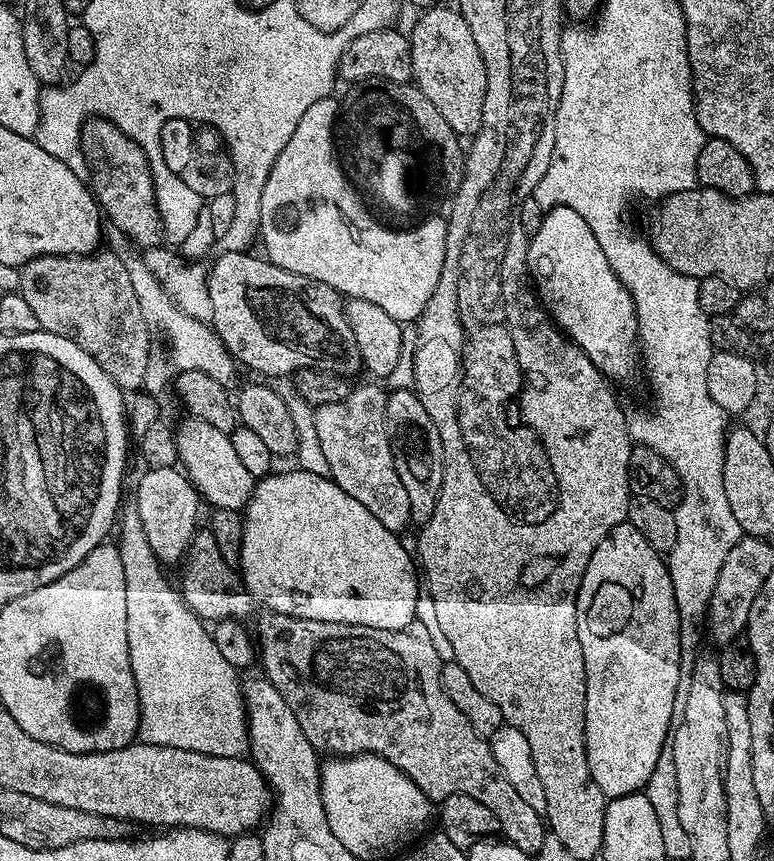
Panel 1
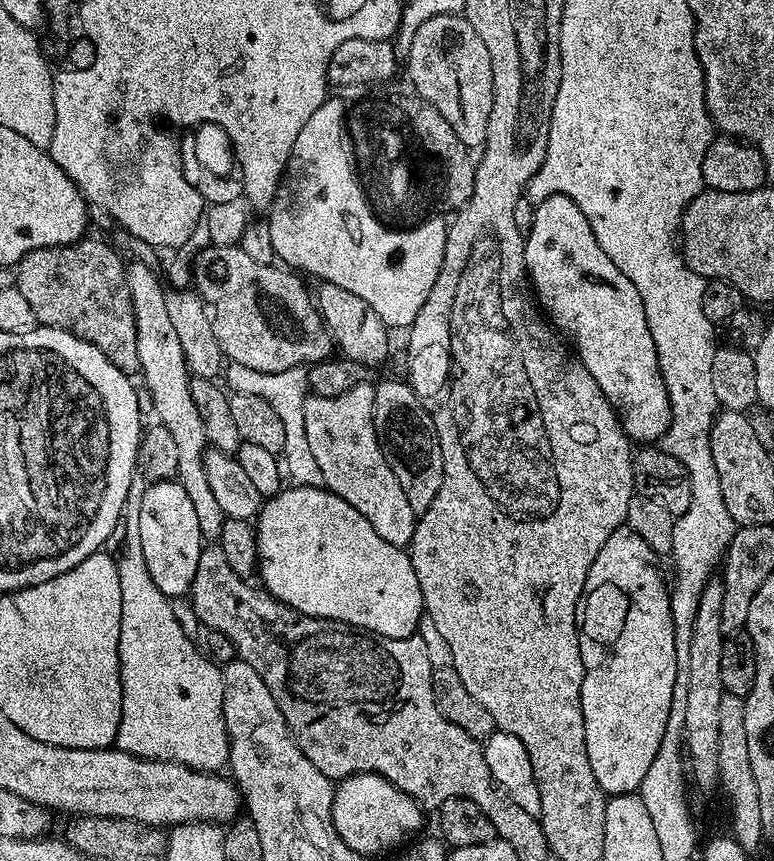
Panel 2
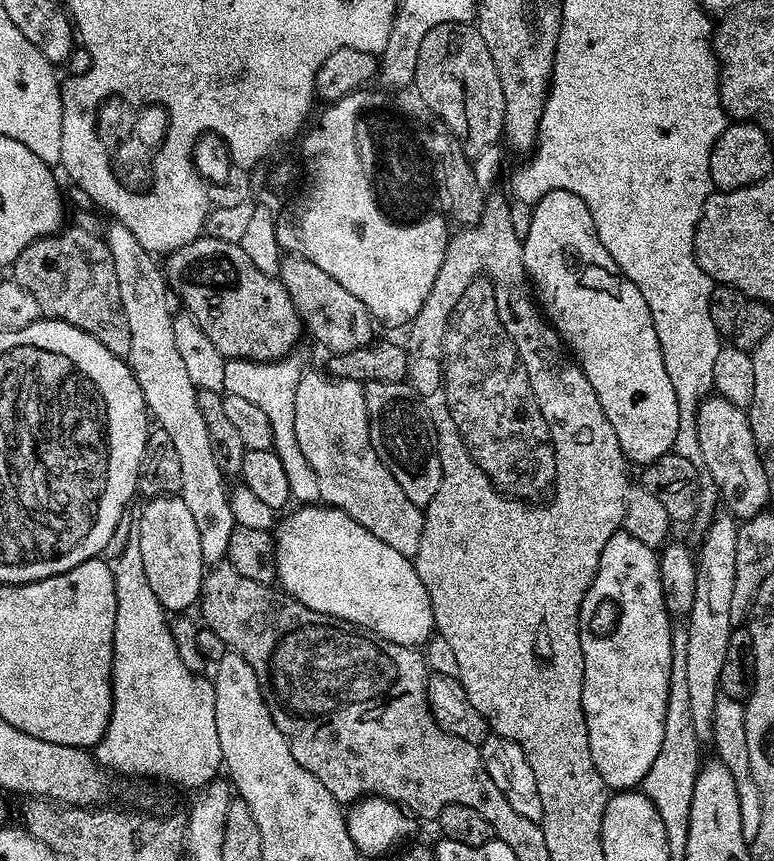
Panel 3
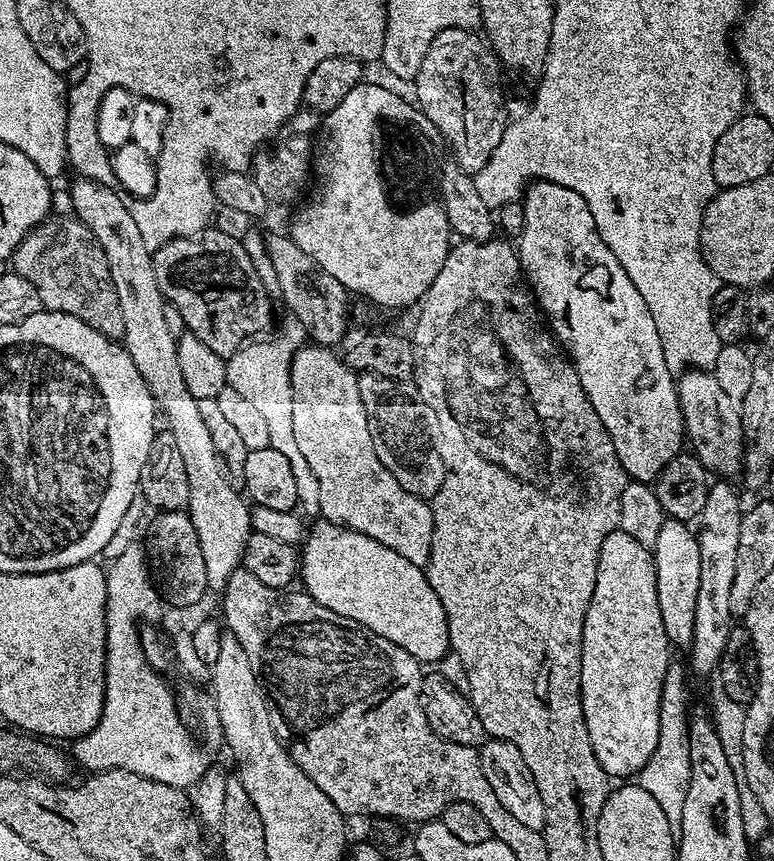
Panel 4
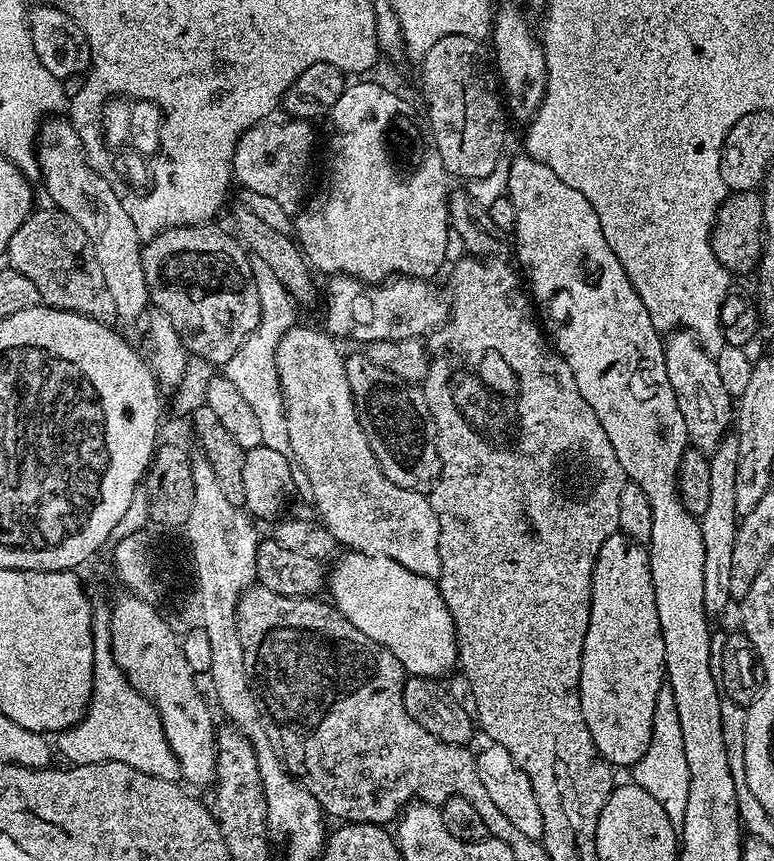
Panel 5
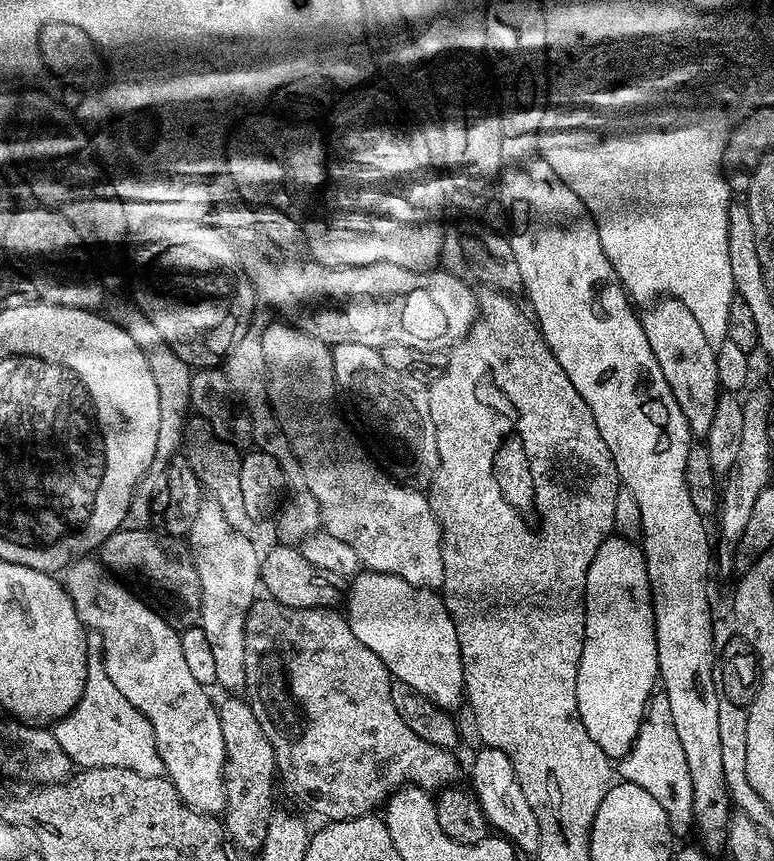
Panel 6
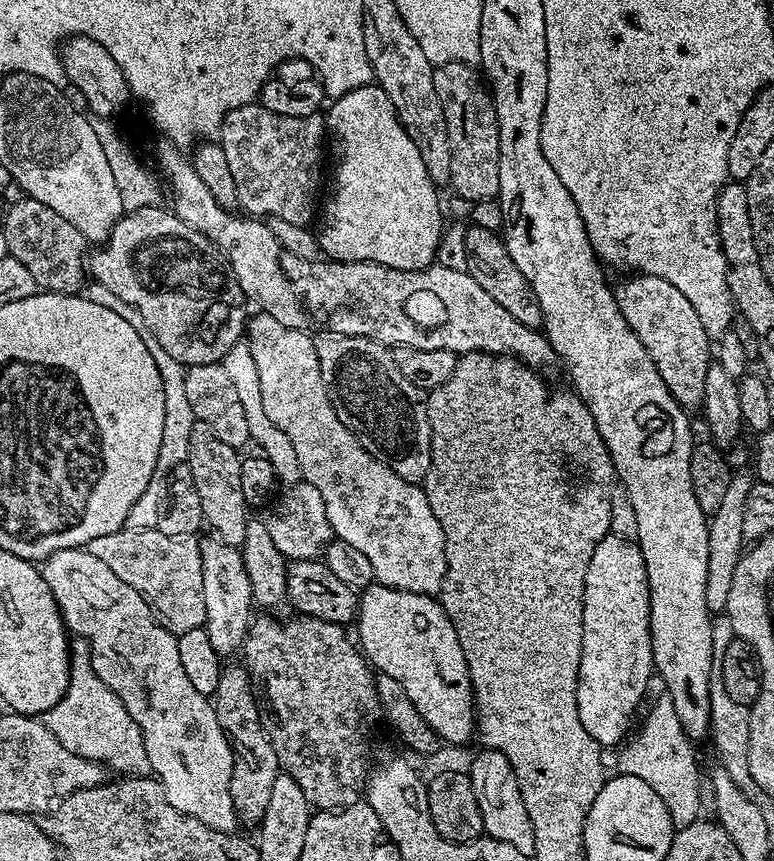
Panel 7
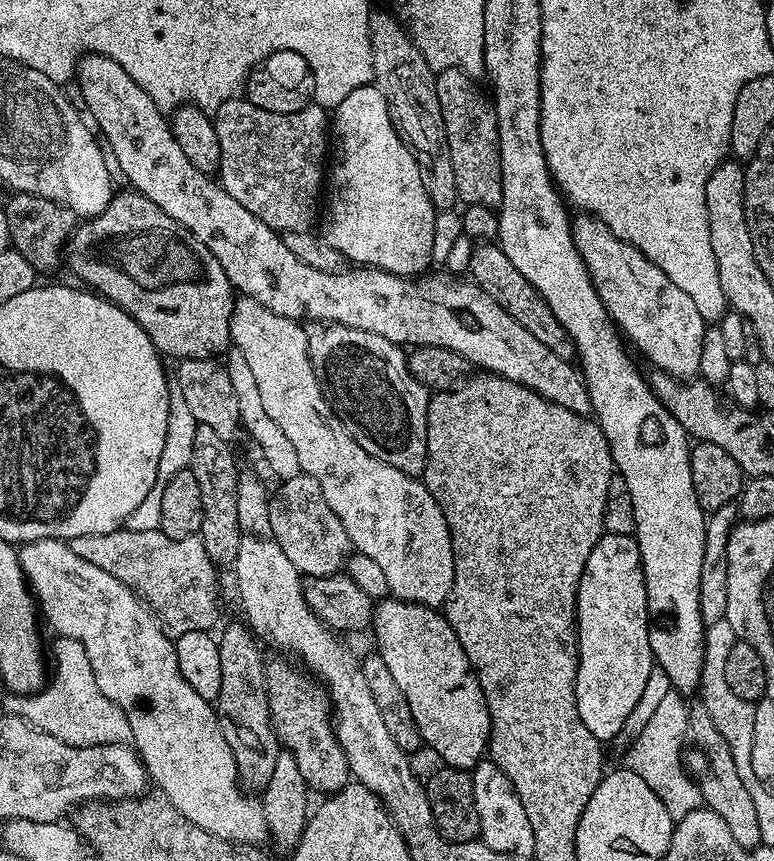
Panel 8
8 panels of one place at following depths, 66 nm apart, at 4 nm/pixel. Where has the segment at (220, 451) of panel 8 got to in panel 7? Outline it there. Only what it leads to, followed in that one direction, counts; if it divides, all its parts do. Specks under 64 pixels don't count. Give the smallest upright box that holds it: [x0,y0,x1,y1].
[187,420,250,545]

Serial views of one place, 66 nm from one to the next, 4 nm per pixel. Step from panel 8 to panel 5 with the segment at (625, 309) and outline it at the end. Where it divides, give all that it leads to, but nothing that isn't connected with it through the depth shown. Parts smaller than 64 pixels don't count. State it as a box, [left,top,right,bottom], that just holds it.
[664,330,734,454]

